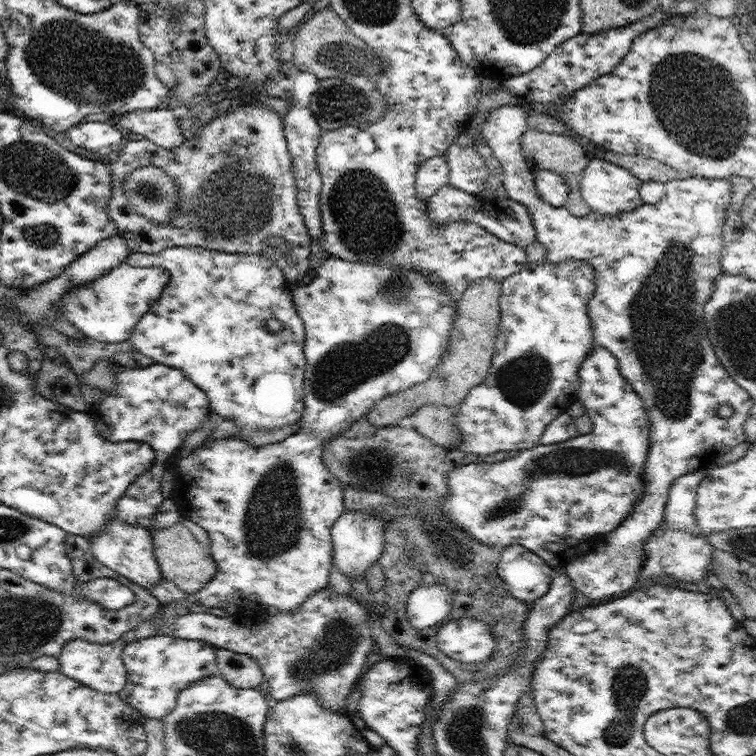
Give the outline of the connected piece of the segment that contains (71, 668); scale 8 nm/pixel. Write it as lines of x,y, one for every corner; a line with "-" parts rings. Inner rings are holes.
81,638
70,640
64,645
64,650
58,656
59,671
68,678
73,678
86,686
92,687
96,692
104,694
119,693
127,681
127,672
123,663
125,644
126,642
123,638
104,644
88,642

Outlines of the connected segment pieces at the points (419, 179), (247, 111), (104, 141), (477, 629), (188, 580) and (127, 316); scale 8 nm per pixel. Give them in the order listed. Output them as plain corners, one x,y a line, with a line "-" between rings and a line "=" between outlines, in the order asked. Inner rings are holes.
436,155
427,158
415,177
416,195
421,199
428,199
440,190
441,186
448,185
449,164
445,155
=
254,103
254,105
245,105
241,104
242,109
236,109
230,111
226,115
219,115
214,121
210,121
202,132
198,130
198,133
192,139
186,139
180,146
175,146
174,148
164,148
163,146
158,146
154,144
154,141
148,140
146,137
142,140
134,140
134,142
128,142
124,152
118,156
118,160
114,162
114,168
110,166
110,171
112,172
111,185
113,186
112,196
109,198
108,208
109,208
109,217
116,223
116,228
118,228
119,236
124,238
126,245
128,246
129,254
132,253
142,253
142,254
158,254
162,250
171,248
172,246
196,246
203,247
212,251
223,251
228,254
240,254
240,255
251,255
258,254
263,256
269,256
270,259
273,259
276,262
276,265
280,267
284,273
284,278
286,279
286,284
288,288
294,288
297,285
306,283
309,279
309,276
306,275
310,264
310,251
311,251
311,240
310,234
308,234
308,228
306,228
304,215
300,212
298,203
297,203
297,186
296,181
292,172
292,157
288,152
287,140
284,134
283,129
283,120
282,112
279,106
266,107
266,105
-
143,166
158,166
166,174
169,174
179,186
179,203
177,204
177,209
175,210
175,217
169,222
166,223
166,226
156,226
156,223
153,223
150,219
147,219
142,214
137,213
133,206
128,202
126,195
124,194
123,182
124,179
137,168
142,168
-
272,237
280,237
288,243
288,249
290,254
280,254
280,252
272,252
268,250
266,246
266,241
=
110,121
85,122
67,129
66,134
70,147
86,148
92,154
108,154
114,148
122,148
122,132
112,126
=
460,617
441,626
437,645
444,656
468,664
482,664
493,657
495,638
486,621
=
181,520
168,528
156,527
151,533
153,551
164,579
174,582
180,590
190,594
198,592
212,580
217,569
214,559
=
122,262
114,270
108,270
98,277
92,286
80,286
76,294
76,302
64,302
60,308
64,314
78,314
78,316
64,316
65,320
77,326
88,340
108,343
127,341
144,315
149,314
152,303
160,299
169,272
158,266
138,267

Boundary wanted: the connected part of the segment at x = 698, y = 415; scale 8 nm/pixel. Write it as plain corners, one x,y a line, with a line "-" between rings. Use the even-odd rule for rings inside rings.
504,104
495,108
481,127
483,138
502,165
503,186
507,196
521,202
531,214
537,242
544,245
548,252
547,261
550,264
588,262
588,266
595,271
596,293
588,300
594,342
615,356
620,373
642,397
650,421
650,448
643,472
643,497
624,522
605,535
603,545
597,544
588,554
571,560
564,570
576,592
594,602
605,603
611,601
612,596
641,585
639,574
647,557
643,544
665,520
666,500
675,480
696,468
708,469
718,460
718,456
747,441
743,426
753,406
753,398
720,364
712,343
704,334
706,322
702,320
704,302
710,299
712,285
722,273
723,228
727,208
732,202
731,186
727,179
673,179
664,184
664,198
656,204
642,203
637,209
621,216
609,217
591,211
586,216
576,217
566,207
552,206
542,200
537,193
535,174
527,165
529,160
523,155
520,144
522,135
528,129
527,116
526,110
518,104

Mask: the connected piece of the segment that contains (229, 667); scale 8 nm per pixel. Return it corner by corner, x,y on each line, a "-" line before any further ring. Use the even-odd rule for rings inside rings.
218,649
216,651
216,662
219,672
214,675
220,675
224,680
227,680
233,687
254,689
259,686
264,680
264,671
261,669
258,661
255,661
247,654
238,654
233,650

